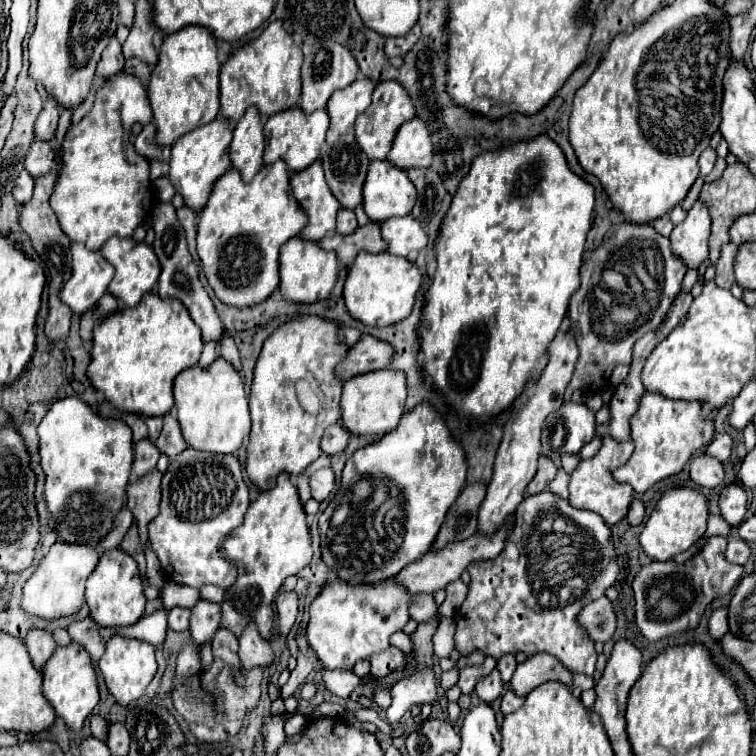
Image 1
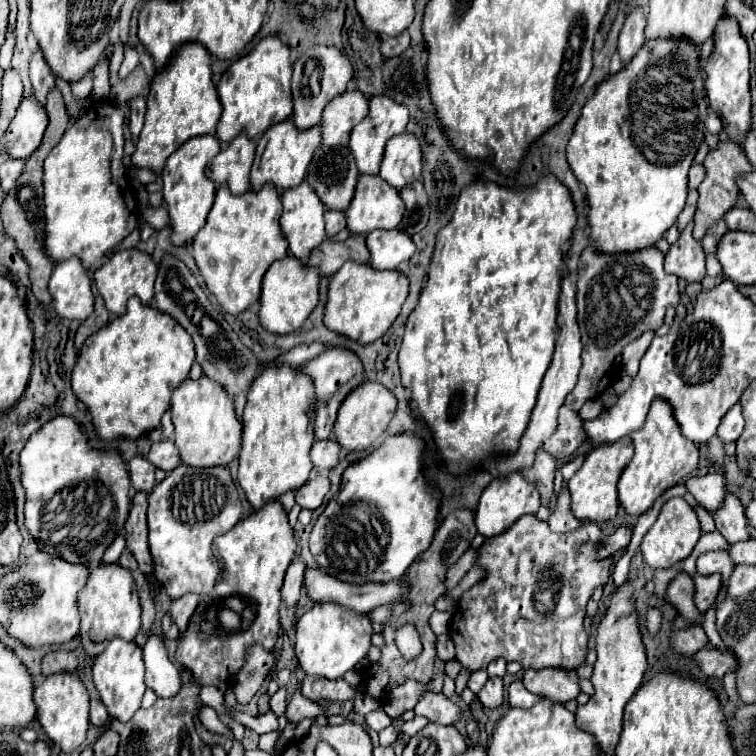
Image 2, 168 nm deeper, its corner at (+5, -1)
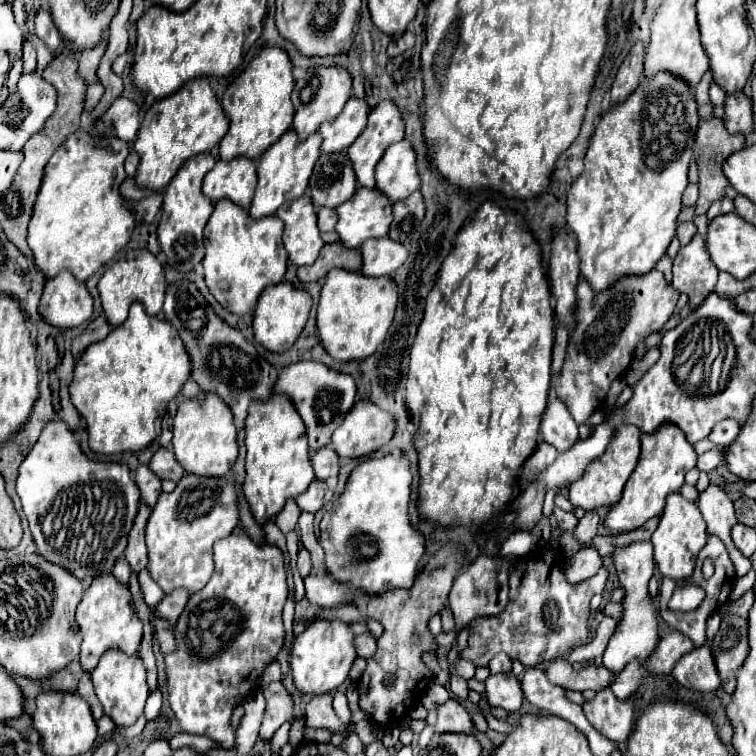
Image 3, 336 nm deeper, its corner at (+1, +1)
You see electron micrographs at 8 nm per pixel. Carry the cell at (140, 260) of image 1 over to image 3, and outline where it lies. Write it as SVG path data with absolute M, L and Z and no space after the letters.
M130 250L118 262L114 262L98 280L98 294L102 300L102 310L110 326L120 326L128 318L128 308L132 302L142 302L150 316L162 312L162 302L166 296L166 280L160 260L148 250Z

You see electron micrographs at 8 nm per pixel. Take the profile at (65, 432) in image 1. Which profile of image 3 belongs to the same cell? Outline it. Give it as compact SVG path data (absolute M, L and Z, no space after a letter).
M54 420L50 422L50 426L46 426L46 430L42 430L42 436L20 466L16 492L22 500L30 532L38 546L38 554L44 560L58 564L74 574L78 580L84 580L88 576L96 578L98 574L110 574L114 562L124 556L128 534L140 506L140 490L136 482L132 482L132 474L126 464L88 460L64 422Z

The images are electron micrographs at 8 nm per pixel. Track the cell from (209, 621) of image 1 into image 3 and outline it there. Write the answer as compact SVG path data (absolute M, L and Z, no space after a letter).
M182 588L172 590L170 594L166 594L166 596L158 602L158 606L154 608L154 612L156 612L156 616L162 616L162 618L166 618L170 624L174 624L174 622L178 620L178 616L182 614L188 598L190 598L190 594L188 594L186 590L182 590Z

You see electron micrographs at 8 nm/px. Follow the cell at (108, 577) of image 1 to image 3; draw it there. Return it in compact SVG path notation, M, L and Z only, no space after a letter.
M102 574L94 578L94 582L84 592L84 598L78 606L76 622L84 636L82 650L80 650L80 664L86 672L92 672L96 668L100 656L106 650L122 650L128 656L138 652L138 646L142 640L142 622L138 620L136 610L132 606L130 590L118 584L118 580L112 574Z

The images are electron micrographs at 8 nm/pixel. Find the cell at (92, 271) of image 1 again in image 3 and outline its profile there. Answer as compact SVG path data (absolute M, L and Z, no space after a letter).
M62 270L58 276L46 280L38 312L54 328L76 328L76 326L84 324L86 320L90 320L90 316L92 316L92 296L86 290L84 282L76 282L76 278L70 274L70 270Z

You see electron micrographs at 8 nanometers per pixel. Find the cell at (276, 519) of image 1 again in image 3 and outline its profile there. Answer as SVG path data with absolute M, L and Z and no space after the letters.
M244 532L232 533L228 538L218 540L214 544L214 562L215 570L210 582L198 594L190 596L174 626L176 650L166 654L166 686L170 708L174 710L182 732L206 736L218 742L220 748L230 750L234 746L232 714L238 696L258 690L262 672L272 660L276 660L284 646L286 632L282 626L282 608L288 596L288 584L282 550L270 544L258 546Z

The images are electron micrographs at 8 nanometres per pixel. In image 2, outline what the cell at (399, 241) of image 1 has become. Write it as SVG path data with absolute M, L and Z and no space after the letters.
M400 228L374 230L366 238L370 250L370 266L376 270L394 270L408 262L414 254L414 242Z

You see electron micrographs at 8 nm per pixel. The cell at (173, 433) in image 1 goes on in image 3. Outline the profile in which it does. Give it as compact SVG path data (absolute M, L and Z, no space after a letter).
M160 448L160 450L152 456L148 468L150 468L160 480L172 480L172 482L178 482L178 480L186 474L186 472L182 470L182 466L178 466L174 454L172 454L170 450L166 450L166 448Z

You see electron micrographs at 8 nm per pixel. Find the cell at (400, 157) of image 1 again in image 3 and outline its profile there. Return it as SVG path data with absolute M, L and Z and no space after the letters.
M408 140L390 146L378 162L376 188L386 198L390 198L390 202L404 200L420 188L420 176L416 172L416 152Z

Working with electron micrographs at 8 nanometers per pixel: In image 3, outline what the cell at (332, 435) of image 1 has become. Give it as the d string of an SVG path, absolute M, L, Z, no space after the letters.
M332 448L318 450L312 456L312 468L314 468L314 474L316 474L318 480L326 480L330 476L338 476L338 470L340 470L338 454L334 454Z

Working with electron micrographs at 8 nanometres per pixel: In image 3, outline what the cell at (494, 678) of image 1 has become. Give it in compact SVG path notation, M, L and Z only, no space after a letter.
M512 672L490 676L486 680L486 694L490 706L494 708L504 708L508 712L518 712L522 708L522 686Z

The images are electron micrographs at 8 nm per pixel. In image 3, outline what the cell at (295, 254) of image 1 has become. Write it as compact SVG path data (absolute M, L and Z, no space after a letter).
M280 282L276 286L268 286L260 294L256 310L254 310L254 320L252 320L254 340L258 344L262 344L270 352L286 352L286 350L290 350L292 344L296 342L296 338L300 336L300 332L306 326L306 320L308 320L308 314L310 314L310 306L312 306L310 294L306 294L304 290L294 288L288 282Z

